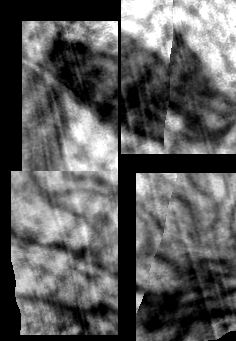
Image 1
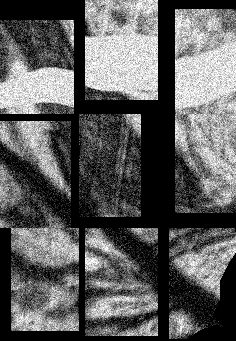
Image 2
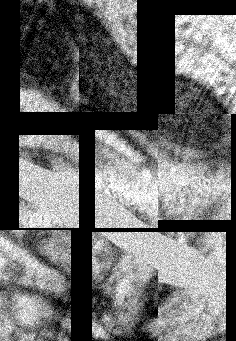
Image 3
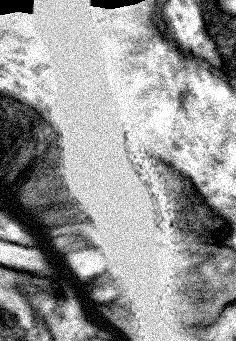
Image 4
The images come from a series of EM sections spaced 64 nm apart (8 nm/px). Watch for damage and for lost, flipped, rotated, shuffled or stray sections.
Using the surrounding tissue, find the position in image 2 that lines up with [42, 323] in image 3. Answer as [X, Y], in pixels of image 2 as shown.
[24, 283]

